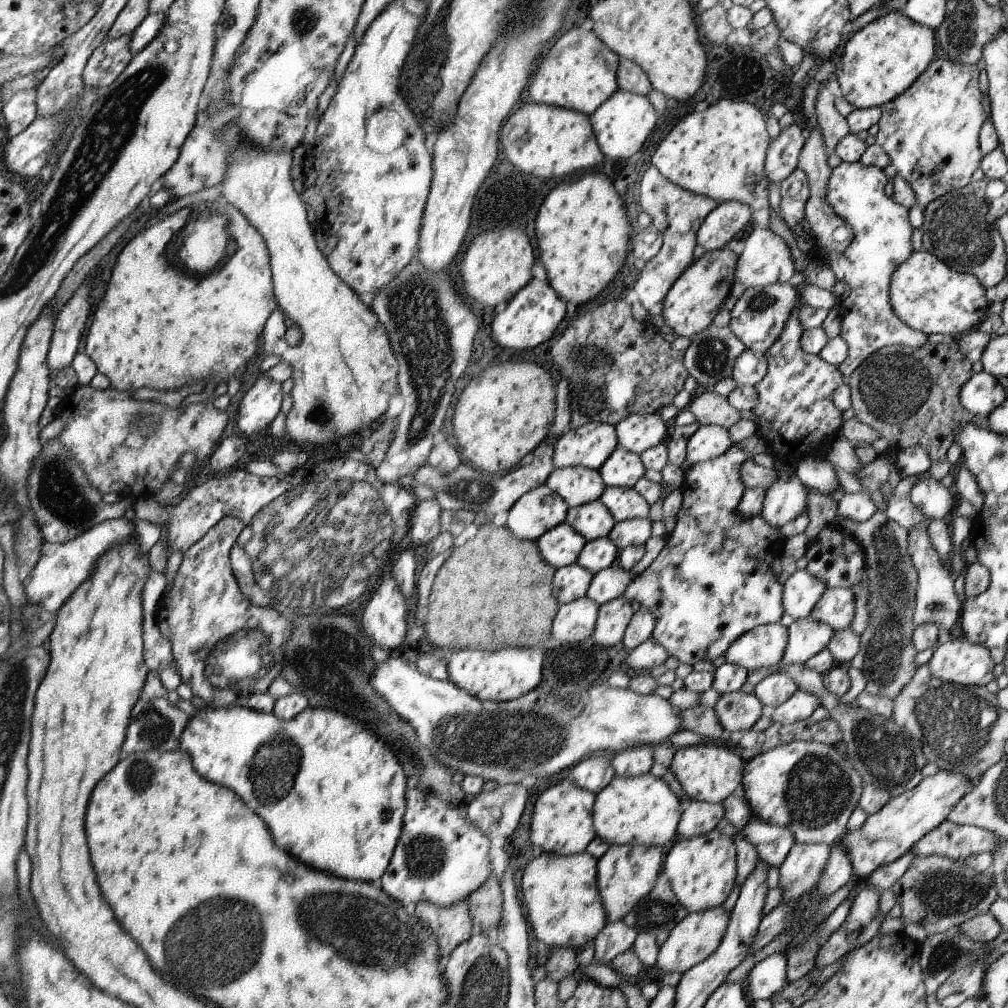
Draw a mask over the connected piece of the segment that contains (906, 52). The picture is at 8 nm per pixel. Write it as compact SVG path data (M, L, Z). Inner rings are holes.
M892 11L880 16L866 27L857 30L841 50L842 54L836 68L836 80L840 84L842 96L857 109L881 107L906 92L914 80L920 76L934 60L935 31L925 24L914 22L901 11Z

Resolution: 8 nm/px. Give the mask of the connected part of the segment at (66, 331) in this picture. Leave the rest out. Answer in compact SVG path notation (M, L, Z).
M90 281L82 282L55 317L47 356L51 372L60 372L66 366L71 366L76 353L80 352L78 346L80 346L84 328L88 324L88 314L90 314L88 286L90 286Z

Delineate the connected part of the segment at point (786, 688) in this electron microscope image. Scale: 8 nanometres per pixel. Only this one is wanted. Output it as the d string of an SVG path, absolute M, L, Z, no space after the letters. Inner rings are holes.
M775 670L755 686L754 694L764 706L778 708L797 690L797 684L792 678Z

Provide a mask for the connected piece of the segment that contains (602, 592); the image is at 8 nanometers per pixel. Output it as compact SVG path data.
M616 560L612 566L597 572L590 581L587 597L600 607L619 596L623 596L624 590L634 580L634 574L624 570Z

